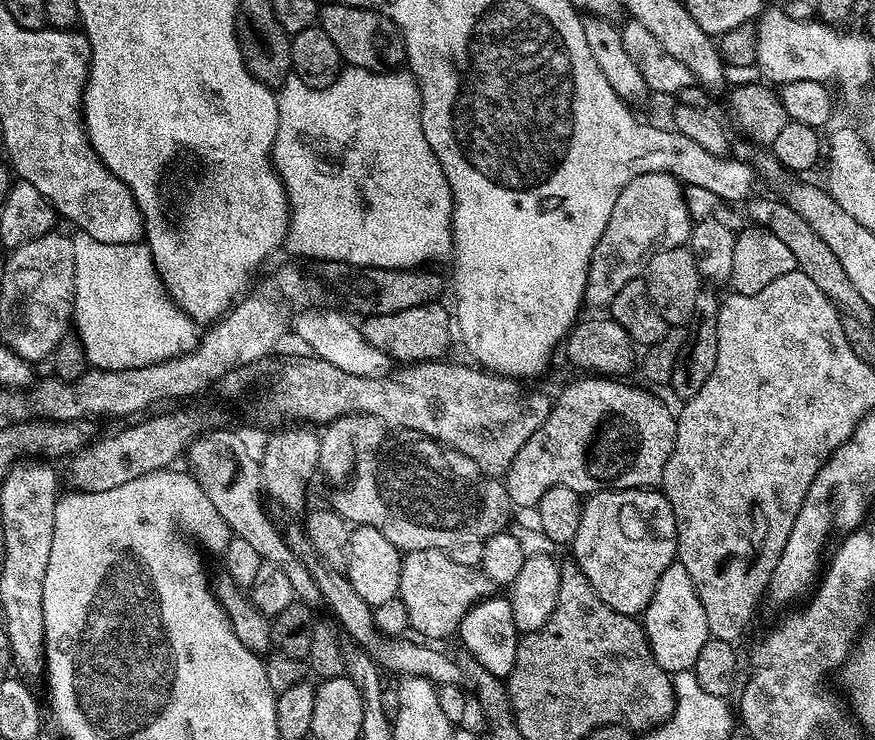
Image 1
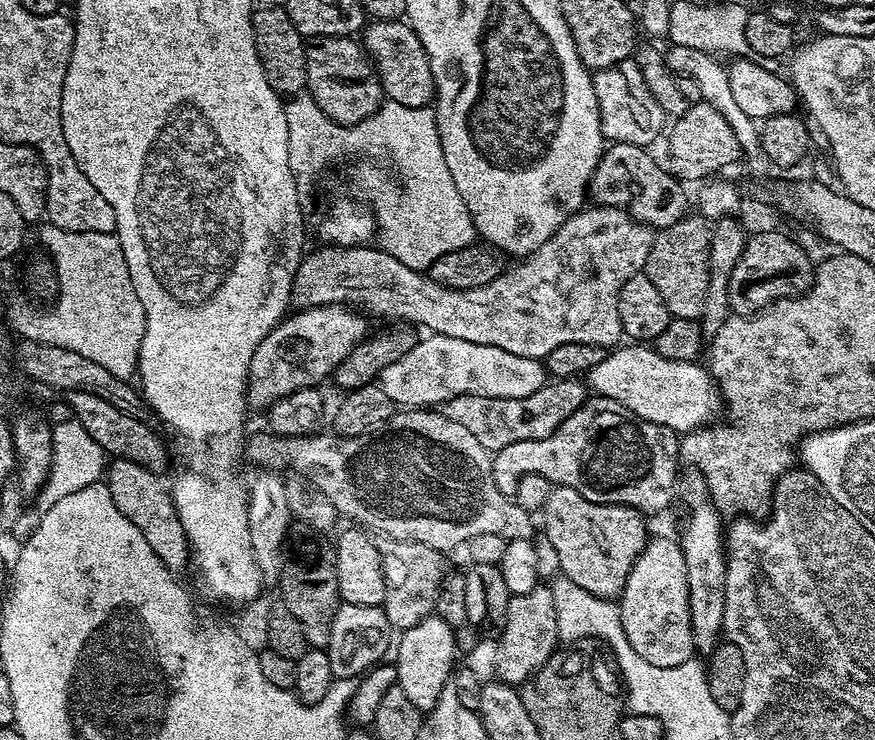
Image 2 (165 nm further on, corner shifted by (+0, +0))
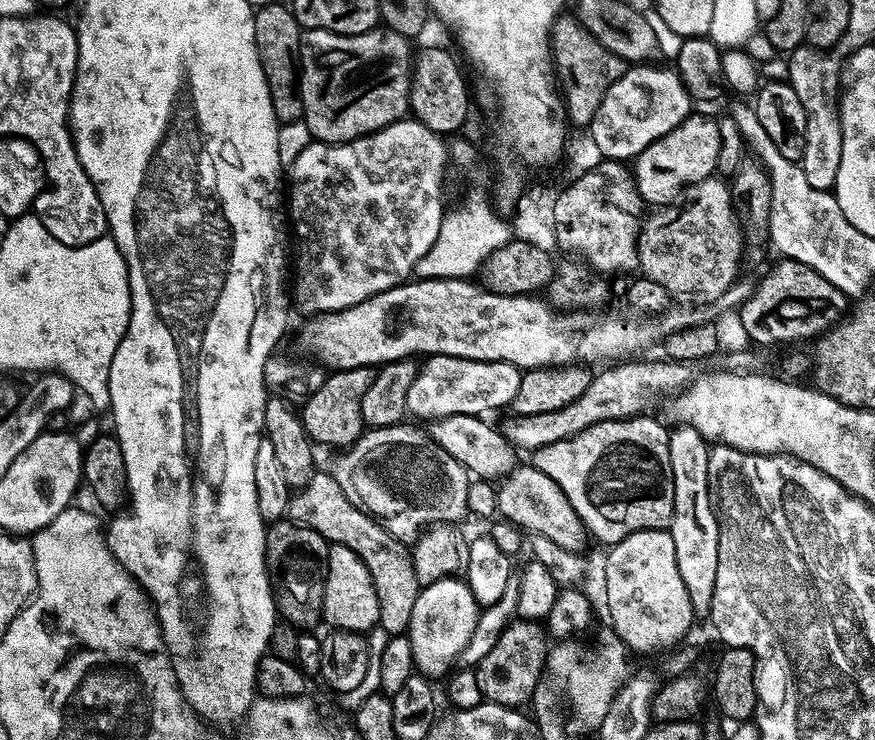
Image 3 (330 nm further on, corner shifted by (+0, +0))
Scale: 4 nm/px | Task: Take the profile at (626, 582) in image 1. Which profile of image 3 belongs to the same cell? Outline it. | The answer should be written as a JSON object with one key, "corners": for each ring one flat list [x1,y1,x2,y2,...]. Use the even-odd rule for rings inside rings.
{"corners":[[521,463,512,468,499,481,500,489,494,492,494,508,503,519,519,526,525,533,536,532,537,537,544,537,568,551,577,551,580,543,586,540,584,523,578,518,574,506,570,506,570,498,562,494,562,490,542,470,538,470,531,463]]}

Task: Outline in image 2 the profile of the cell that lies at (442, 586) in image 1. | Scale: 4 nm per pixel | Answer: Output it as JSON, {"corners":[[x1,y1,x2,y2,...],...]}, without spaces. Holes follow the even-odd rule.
{"corners":[[384,538,379,541,379,546,386,578,386,598,382,607,393,629,409,628,433,615,436,611,436,599,446,579,445,553,437,552,425,544,416,544,413,540]]}

